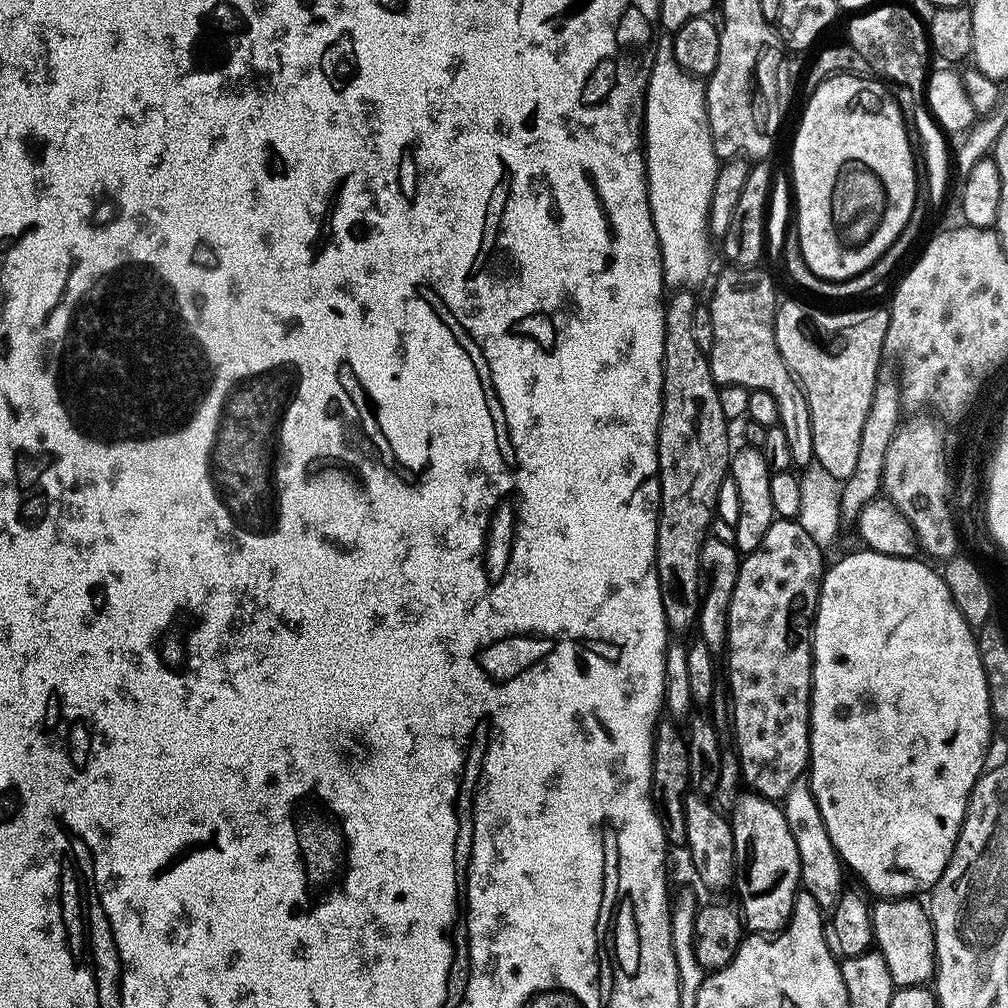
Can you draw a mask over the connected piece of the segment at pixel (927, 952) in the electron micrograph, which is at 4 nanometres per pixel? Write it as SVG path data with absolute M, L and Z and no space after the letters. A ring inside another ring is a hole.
M896 898L891 902L880 902L872 909L872 935L875 947L880 955L886 958L886 966L890 966L890 978L897 989L919 988L927 985L936 974L936 935L932 929L931 915L920 905L916 898Z

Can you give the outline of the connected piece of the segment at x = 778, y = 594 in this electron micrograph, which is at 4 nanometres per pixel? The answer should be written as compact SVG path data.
M777 519L776 523L770 526L770 530L758 551L751 553L741 563L740 571L736 573L734 598L730 598L726 625L726 657L728 656L728 688L732 691L732 724L736 727L734 751L740 762L743 783L747 787L749 784L752 787L749 789L755 795L765 796L767 800L777 802L787 800L792 787L805 779L810 768L812 759L812 747L810 746L810 738L812 737L812 626L820 605L820 587L824 584L826 571L824 558L826 558L826 552L810 538L810 534L803 529L801 524L794 520Z

